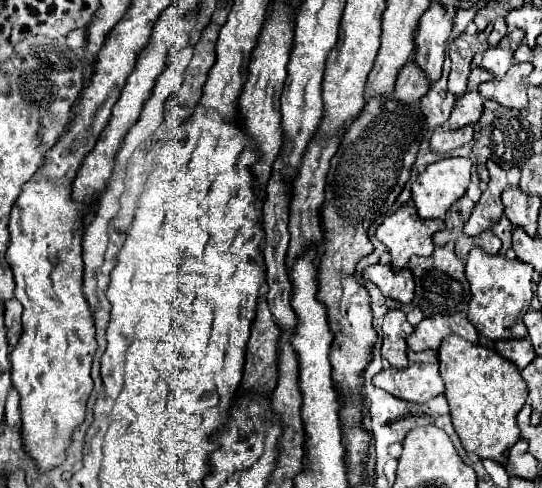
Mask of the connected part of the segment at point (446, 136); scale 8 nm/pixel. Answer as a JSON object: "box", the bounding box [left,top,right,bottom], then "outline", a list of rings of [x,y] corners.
{"box":[431,126,473,152],"outline":[[[465,126],[459,130],[447,130],[447,128],[435,128],[433,136],[431,136],[431,150],[433,152],[449,152],[453,148],[459,148],[467,142],[471,142],[473,136],[473,128]]]}

